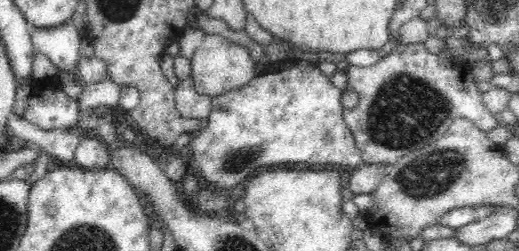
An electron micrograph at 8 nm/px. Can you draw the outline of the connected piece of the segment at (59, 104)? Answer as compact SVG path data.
M43 90L39 95L32 94L26 110L20 116L30 124L36 125L44 130L67 129L77 126L79 119L78 100L69 97L61 90Z

